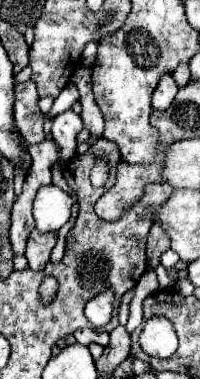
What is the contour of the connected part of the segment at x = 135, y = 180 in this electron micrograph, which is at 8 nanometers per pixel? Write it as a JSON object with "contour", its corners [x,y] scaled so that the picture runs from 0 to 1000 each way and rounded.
{"contour":[[[605,422],[575,491],[485,528],[475,559],[515,580],[585,580],[605,549],[685,533],[715,517],[715,491],[745,480],[765,480],[765,433],[655,435]]]}

